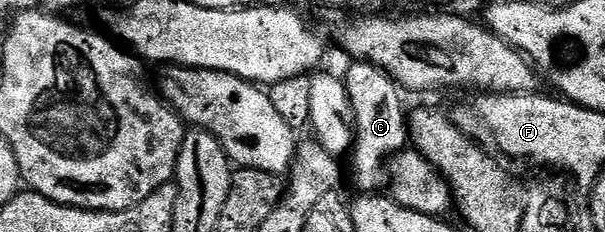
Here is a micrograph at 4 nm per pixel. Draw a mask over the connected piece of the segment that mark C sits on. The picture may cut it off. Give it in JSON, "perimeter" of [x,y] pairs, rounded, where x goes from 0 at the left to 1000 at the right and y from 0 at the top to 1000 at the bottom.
{"perimeter":[[[587,263],[579,280],[582,289],[565,328],[565,349],[574,375],[583,517],[583,629],[577,655],[580,772],[588,828],[620,832],[631,789],[635,802],[641,784],[643,737],[636,707],[648,668],[674,629],[676,496],[671,474],[666,483],[663,379],[653,345],[615,272]]]}

